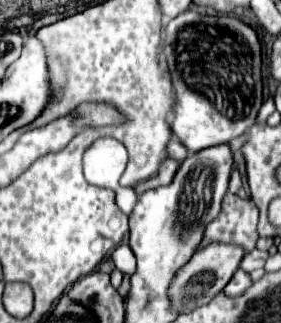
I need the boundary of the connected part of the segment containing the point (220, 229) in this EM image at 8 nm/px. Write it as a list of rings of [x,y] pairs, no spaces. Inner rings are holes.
[[[226,193],[220,215],[206,227],[202,247],[212,241],[222,241],[236,243],[242,245],[246,251],[252,251],[258,241],[256,225],[258,225],[258,209],[254,201]]]

